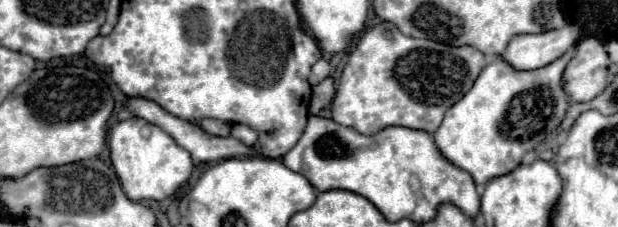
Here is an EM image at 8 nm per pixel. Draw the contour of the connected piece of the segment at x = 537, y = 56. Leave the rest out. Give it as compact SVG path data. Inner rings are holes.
M569 22L563 28L539 32L539 34L521 34L509 42L505 50L505 60L513 64L513 68L543 68L553 60L561 58L571 46L577 44L583 26L577 22Z

